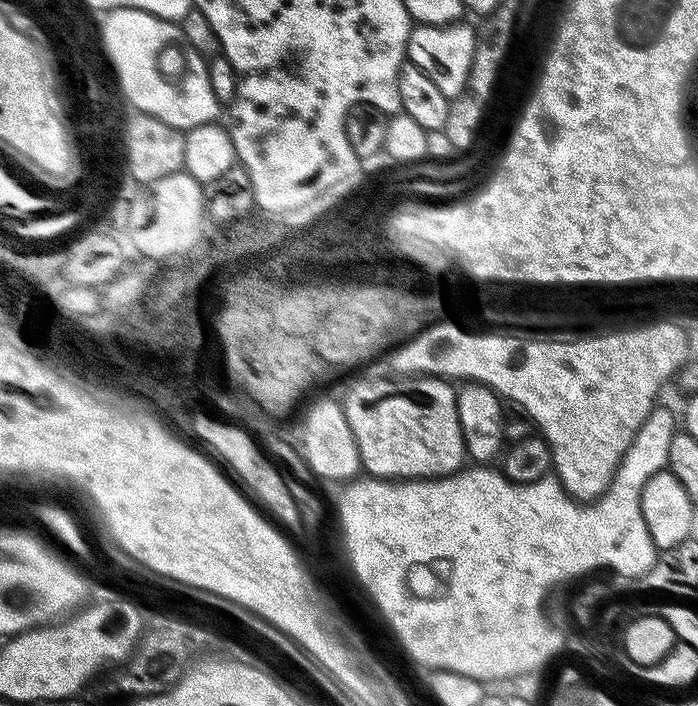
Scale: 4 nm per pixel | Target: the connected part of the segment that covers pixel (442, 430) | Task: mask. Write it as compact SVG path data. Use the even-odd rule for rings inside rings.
M416 378L413 381L413 384L367 384L360 380L352 388L352 404L356 412L348 412L348 421L360 446L363 471L369 477L394 481L434 480L465 467L462 422L458 422L456 405L457 389L443 378Z

